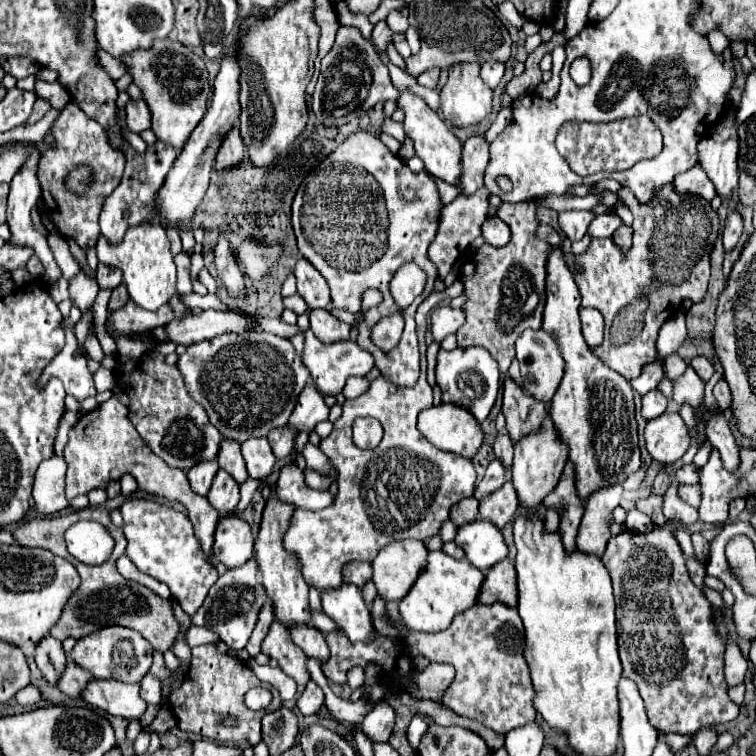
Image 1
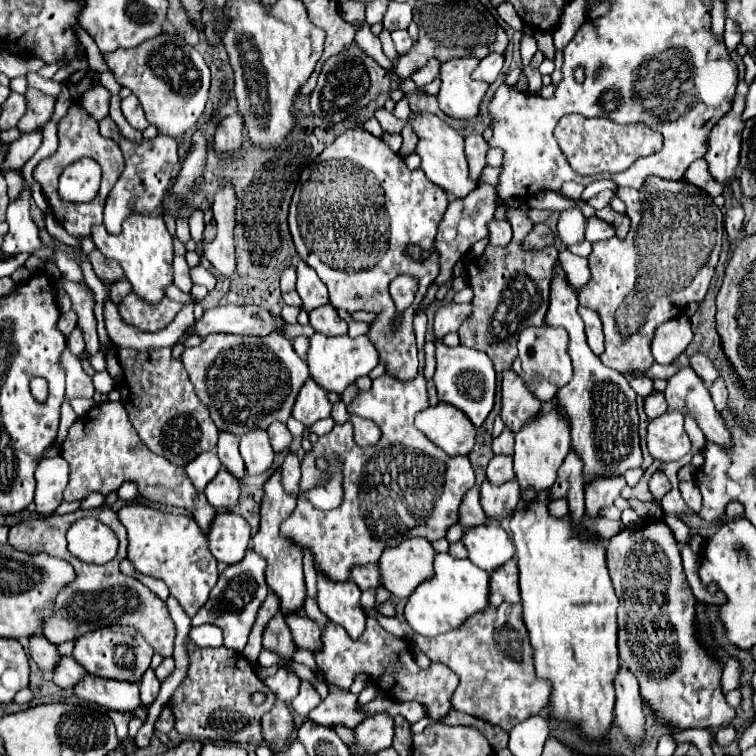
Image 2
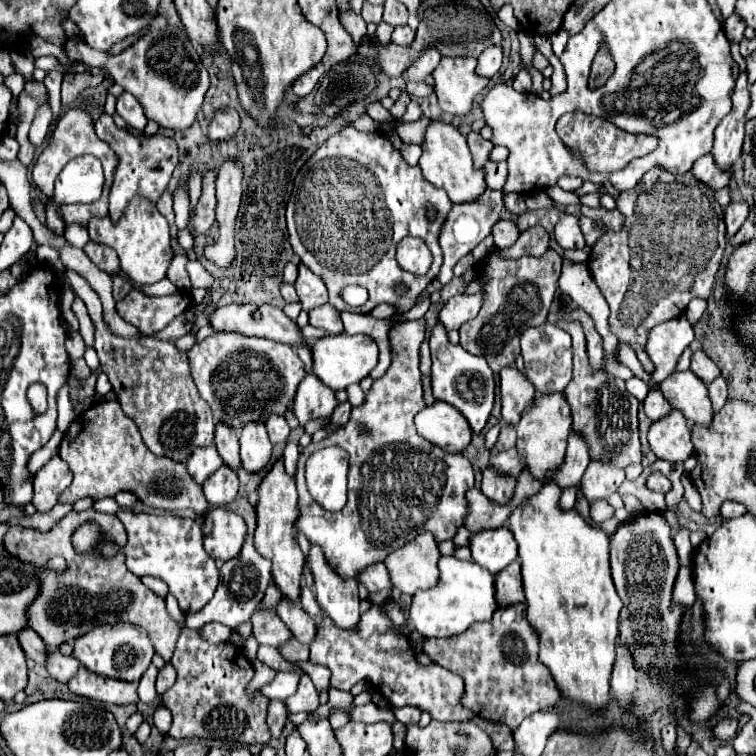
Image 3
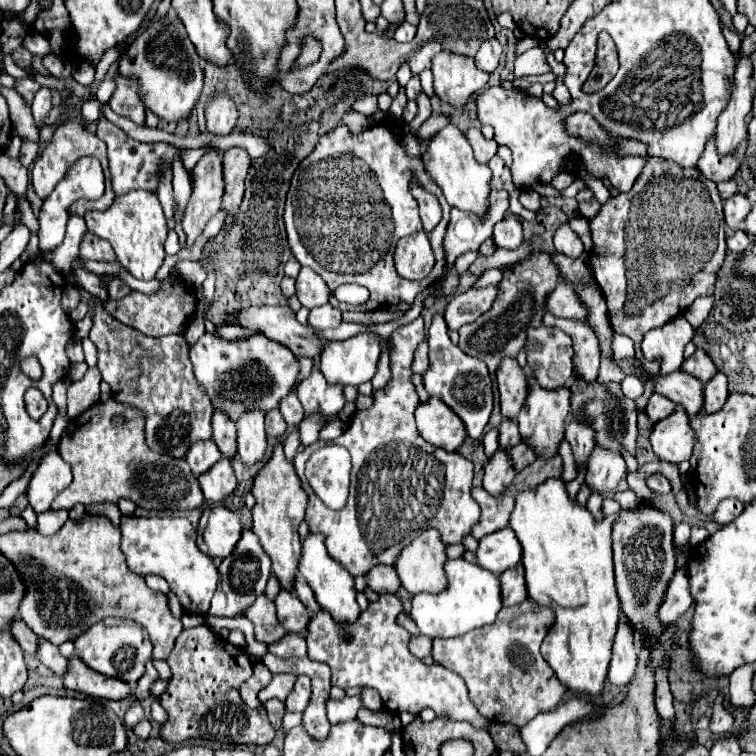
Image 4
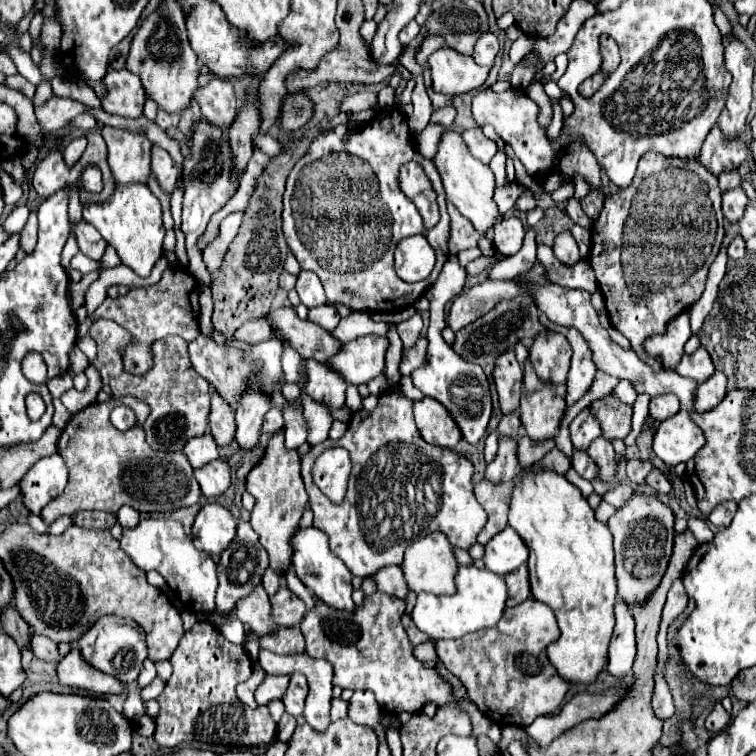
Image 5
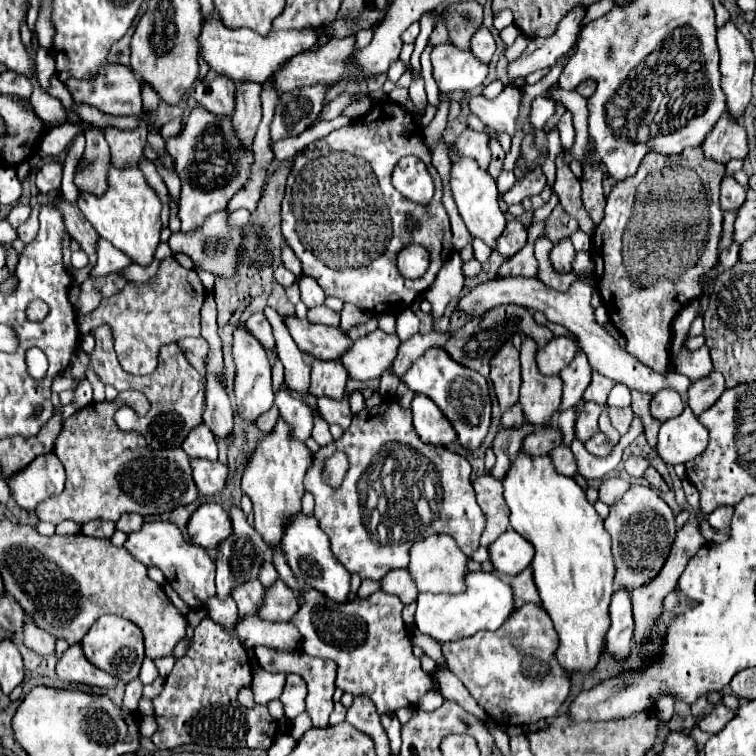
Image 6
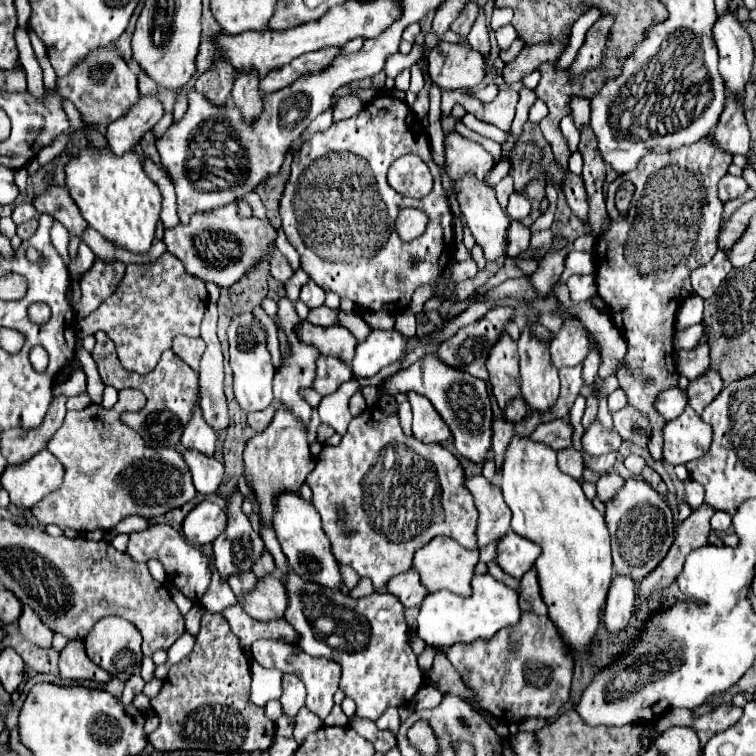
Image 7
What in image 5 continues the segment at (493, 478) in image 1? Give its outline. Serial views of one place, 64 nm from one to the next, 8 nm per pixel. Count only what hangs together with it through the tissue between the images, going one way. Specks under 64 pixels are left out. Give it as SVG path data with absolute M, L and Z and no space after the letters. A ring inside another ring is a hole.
M520 438L518 440L518 462L520 462L520 468L528 468L532 466L534 462L538 462L542 458L542 454L546 454L548 450L554 448L554 442L542 442L542 444L536 444L532 442L530 438Z

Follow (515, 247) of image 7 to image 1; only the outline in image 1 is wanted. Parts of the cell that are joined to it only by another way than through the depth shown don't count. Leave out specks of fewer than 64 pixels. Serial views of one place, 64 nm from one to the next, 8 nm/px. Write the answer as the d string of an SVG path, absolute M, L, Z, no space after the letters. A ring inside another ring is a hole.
M488 216L482 226L482 236L490 246L504 246L510 240L510 228L498 216Z

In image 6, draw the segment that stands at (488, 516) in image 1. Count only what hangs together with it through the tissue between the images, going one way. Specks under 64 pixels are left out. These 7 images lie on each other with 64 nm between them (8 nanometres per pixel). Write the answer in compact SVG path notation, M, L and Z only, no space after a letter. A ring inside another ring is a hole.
M524 424L524 428L518 430L510 430L510 434L506 434L504 428L498 430L496 438L494 438L494 454L496 454L496 464L490 470L490 476L504 480L512 462L516 460L520 448L522 448L522 440L526 434L532 432L530 424Z

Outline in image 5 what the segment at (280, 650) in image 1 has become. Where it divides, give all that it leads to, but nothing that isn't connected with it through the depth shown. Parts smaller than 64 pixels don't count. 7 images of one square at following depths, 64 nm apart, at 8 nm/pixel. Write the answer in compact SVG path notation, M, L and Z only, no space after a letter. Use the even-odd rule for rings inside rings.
M258 586L250 596L238 602L236 616L240 622L248 622L248 626L258 636L272 636L278 630L278 624L272 618L272 606L268 594L264 592L262 586Z

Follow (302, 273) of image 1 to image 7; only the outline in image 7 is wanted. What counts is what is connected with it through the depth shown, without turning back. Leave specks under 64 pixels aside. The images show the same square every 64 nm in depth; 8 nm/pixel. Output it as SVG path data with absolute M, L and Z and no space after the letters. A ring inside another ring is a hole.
M312 280L308 284L302 286L302 292L300 292L300 300L308 306L308 308L318 308L324 304L324 290L314 284Z

